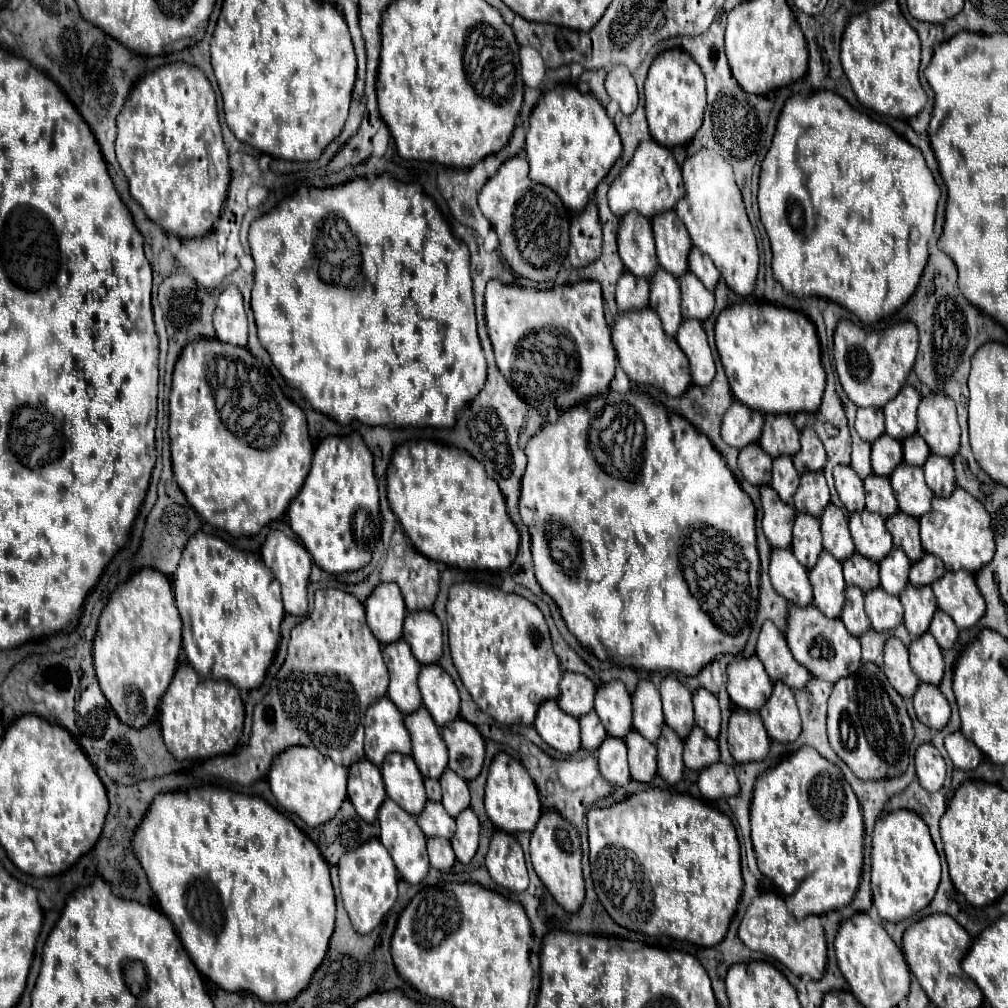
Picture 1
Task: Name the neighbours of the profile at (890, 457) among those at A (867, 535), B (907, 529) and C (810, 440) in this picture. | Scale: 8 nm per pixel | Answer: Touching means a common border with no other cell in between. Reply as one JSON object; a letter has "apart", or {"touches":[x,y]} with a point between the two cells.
{"A":"apart","B":"apart","C":"apart"}

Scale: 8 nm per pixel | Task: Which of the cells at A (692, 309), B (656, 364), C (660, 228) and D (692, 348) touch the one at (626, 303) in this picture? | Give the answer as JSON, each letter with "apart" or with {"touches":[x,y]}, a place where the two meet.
{"A":"apart","B":{"touches":[634,310]},"C":"apart","D":"apart"}

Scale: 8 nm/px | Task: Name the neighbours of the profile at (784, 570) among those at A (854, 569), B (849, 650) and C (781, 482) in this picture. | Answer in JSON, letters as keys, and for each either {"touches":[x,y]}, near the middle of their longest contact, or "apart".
{"A":"apart","B":{"touches":[801,606]},"C":"apart"}

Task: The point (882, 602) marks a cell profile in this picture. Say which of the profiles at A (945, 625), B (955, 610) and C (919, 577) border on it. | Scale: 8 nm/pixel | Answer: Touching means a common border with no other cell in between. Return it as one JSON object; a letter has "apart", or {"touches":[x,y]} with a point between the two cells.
{"A":"apart","B":"apart","C":"apart"}

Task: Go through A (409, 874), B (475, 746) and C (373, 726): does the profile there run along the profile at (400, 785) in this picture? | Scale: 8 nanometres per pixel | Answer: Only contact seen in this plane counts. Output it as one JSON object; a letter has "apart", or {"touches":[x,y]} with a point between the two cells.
{"A":{"touches":[401,806]},"B":"apart","C":{"touches":[394,752]}}

